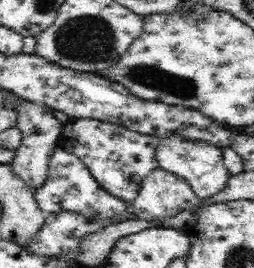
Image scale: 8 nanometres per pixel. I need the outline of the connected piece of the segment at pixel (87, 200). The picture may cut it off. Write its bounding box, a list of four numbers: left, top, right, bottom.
[34,147,135,226]

